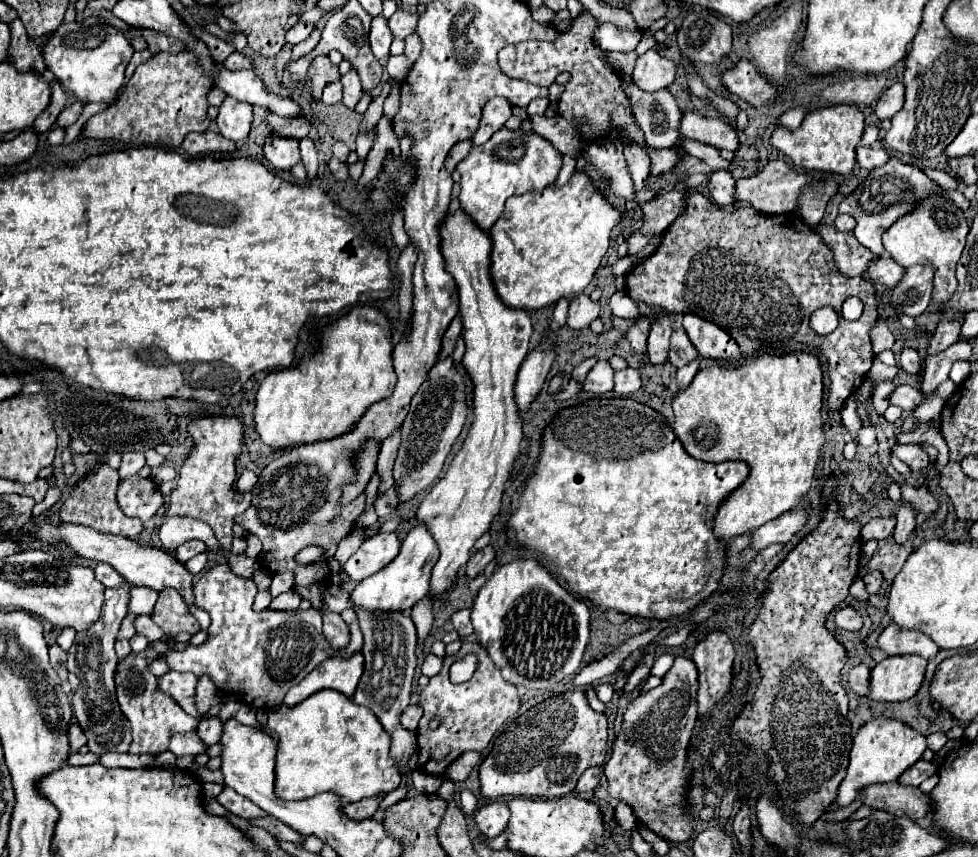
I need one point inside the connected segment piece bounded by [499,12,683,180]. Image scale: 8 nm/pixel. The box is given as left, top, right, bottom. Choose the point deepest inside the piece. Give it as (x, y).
(595, 92)

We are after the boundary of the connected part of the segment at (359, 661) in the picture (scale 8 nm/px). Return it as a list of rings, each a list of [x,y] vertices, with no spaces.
[[[355,654],[351,660],[335,660],[335,658],[325,660],[323,664],[319,664],[319,668],[315,668],[299,684],[295,684],[295,688],[291,688],[283,702],[287,706],[295,706],[305,698],[309,698],[311,694],[325,688],[337,690],[351,698],[361,674],[363,674],[363,654]]]

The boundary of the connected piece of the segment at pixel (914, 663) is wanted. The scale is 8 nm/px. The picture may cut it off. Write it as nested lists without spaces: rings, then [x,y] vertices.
[[[889,656],[871,668],[869,700],[909,700],[921,686],[927,660],[919,656]]]

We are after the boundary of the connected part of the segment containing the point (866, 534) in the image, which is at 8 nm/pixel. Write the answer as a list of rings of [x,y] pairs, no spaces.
[[[871,518],[863,528],[861,528],[861,540],[867,542],[871,538],[875,540],[885,540],[893,536],[895,528],[895,518]]]

